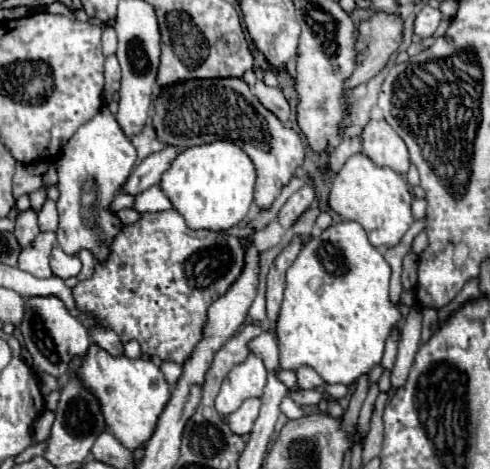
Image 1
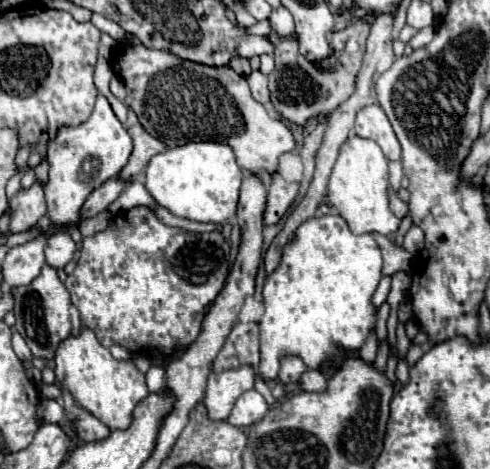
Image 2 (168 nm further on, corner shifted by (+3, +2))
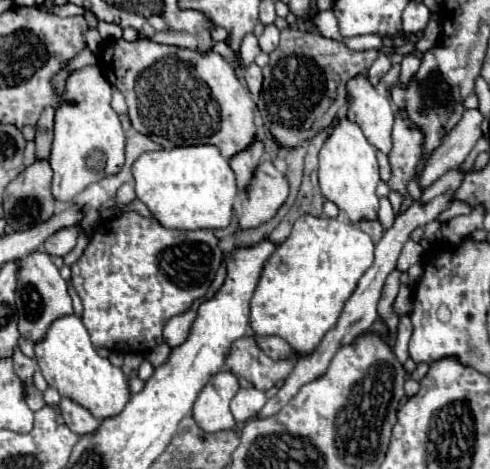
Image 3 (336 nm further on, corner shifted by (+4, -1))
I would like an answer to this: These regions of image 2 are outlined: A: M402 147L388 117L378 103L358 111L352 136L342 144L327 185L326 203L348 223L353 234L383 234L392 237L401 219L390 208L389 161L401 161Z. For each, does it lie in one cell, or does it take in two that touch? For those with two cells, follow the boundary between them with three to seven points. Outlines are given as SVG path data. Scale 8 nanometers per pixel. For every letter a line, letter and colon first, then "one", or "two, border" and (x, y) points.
A: two, border (352, 134), (371, 139), (389, 160)

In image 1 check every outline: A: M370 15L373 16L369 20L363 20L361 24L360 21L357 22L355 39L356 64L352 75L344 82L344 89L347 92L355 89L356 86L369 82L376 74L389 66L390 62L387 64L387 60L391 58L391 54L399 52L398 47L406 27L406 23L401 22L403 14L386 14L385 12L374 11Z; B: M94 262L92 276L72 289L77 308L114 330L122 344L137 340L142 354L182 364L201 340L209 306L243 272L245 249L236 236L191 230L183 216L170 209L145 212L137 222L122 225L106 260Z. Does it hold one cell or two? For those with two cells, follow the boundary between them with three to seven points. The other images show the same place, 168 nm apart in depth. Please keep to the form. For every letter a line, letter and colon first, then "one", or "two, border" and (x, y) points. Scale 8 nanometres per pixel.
A: one
B: one

